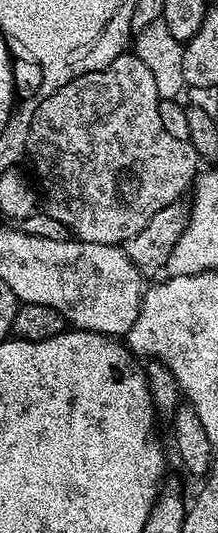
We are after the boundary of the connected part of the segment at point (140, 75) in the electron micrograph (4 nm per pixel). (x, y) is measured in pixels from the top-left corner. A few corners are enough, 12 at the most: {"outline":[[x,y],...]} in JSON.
{"outline":[[135,52],[39,103],[27,141],[76,240],[118,247],[199,174]]}

